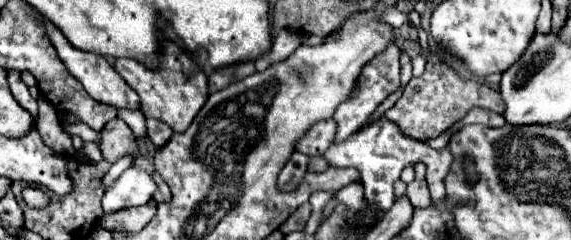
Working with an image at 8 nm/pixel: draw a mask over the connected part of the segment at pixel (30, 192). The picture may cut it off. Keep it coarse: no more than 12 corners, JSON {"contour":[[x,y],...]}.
{"contour":[[35,186],[23,190],[29,206],[45,204],[47,196]]}

